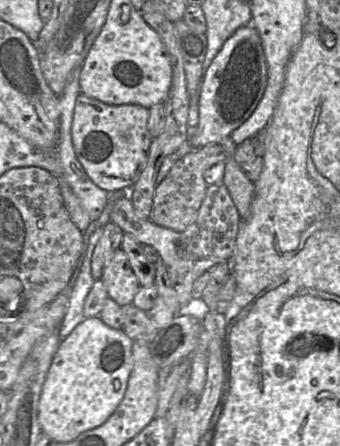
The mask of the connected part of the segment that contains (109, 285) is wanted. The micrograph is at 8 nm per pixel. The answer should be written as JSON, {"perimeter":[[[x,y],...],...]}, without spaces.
{"perimeter":[[[118,248],[107,262],[101,280],[105,284],[108,297],[121,307],[132,303],[141,288],[128,256]]]}

